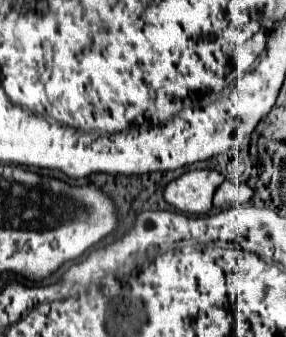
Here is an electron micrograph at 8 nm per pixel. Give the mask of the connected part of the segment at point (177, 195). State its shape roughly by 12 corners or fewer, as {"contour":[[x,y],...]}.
{"contour":[[217,170],[185,172],[165,188],[181,212],[207,214],[225,182]]}

